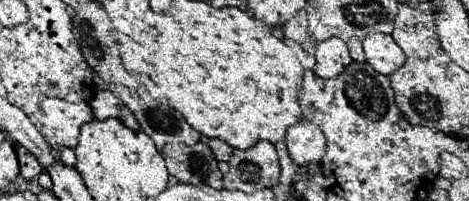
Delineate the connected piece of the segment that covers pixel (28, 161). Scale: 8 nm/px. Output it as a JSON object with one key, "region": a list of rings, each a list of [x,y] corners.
{"region":[[[16,147],[16,155],[18,155],[20,175],[24,179],[38,179],[38,175],[44,171],[44,167],[24,147]]]}

